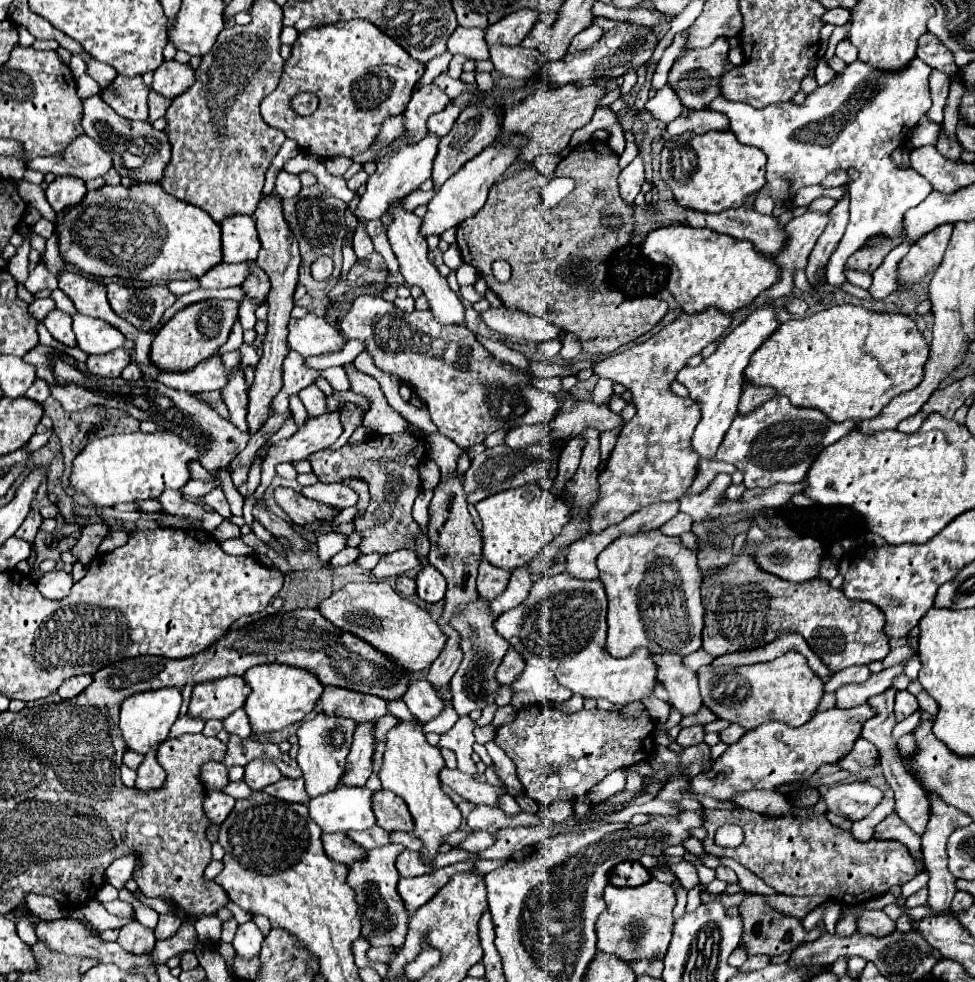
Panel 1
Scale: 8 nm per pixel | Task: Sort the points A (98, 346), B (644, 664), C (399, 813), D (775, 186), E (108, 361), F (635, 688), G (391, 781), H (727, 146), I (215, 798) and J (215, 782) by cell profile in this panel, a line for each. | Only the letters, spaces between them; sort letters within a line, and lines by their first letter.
A
B F
C
D
E
G
H
I
J

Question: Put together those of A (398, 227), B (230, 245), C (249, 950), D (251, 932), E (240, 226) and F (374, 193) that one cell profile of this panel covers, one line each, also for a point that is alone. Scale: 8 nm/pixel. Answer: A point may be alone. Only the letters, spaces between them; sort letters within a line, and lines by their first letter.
A
B E
C D
F

